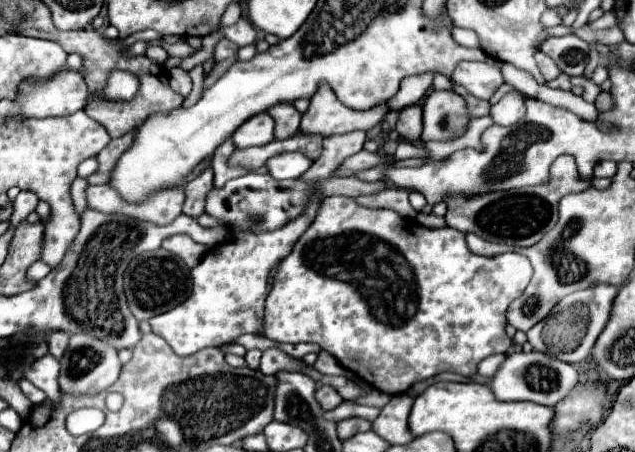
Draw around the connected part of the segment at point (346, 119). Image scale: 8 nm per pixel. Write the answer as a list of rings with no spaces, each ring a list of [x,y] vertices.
[[[327,82],[319,86],[319,90],[309,100],[309,108],[301,120],[301,132],[305,134],[319,134],[319,136],[333,136],[345,134],[353,130],[371,130],[383,122],[385,114],[389,112],[387,102],[373,106],[365,112],[355,112],[349,106],[343,106],[335,98],[335,92]]]

